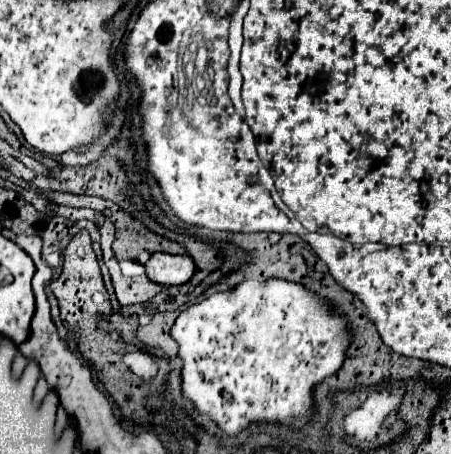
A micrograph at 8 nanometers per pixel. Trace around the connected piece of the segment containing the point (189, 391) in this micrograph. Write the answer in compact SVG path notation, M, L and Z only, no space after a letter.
M246 279L232 291L216 293L216 295L208 297L206 301L184 309L178 315L178 319L176 319L174 327L172 327L172 339L180 345L180 357L184 361L184 367L182 367L182 391L184 391L184 397L190 399L196 405L198 411L210 415L218 423L220 429L226 429L226 433L238 433L250 421L278 421L278 423L304 425L308 421L308 417L312 415L312 387L316 383L320 383L324 377L328 377L328 375L332 375L332 373L336 373L340 369L340 365L346 359L346 347L350 345L350 331L346 329L346 319L342 315L332 315L328 305L324 305L318 299L318 295L314 295L312 291L306 291L304 285L298 287L296 283L282 281L282 279L270 279L266 283Z

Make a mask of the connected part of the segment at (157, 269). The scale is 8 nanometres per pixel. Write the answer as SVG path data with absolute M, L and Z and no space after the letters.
M154 253L144 267L148 279L158 285L188 283L196 271L196 263L194 259L190 259L190 255L170 255L170 253Z

